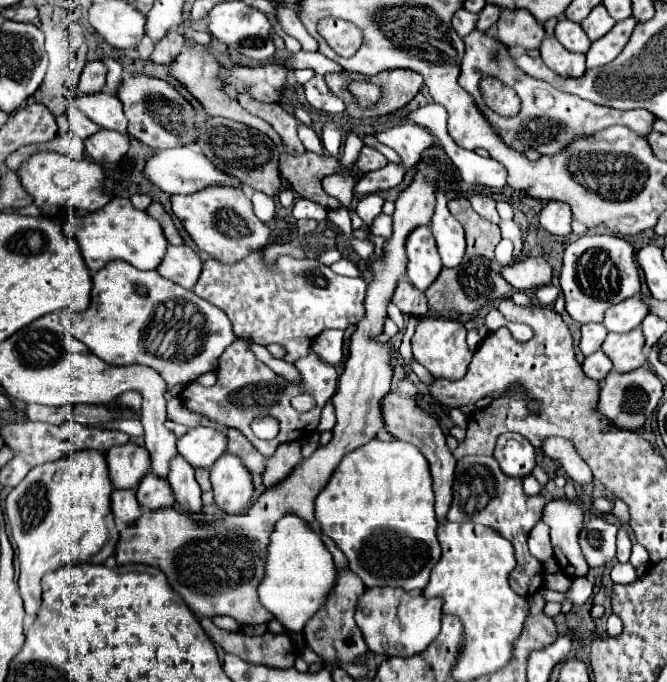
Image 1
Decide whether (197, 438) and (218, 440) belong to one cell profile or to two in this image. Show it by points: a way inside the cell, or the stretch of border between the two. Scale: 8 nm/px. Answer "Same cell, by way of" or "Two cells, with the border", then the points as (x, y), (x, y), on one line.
Same cell, by way of (217, 441)

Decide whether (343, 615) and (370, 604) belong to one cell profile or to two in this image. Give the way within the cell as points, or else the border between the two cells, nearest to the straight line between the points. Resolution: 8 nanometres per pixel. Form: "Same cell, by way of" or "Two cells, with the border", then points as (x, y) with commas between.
Two cells, with the border (366, 588), (357, 607), (355, 621), (363, 634), (363, 639), (367, 643), (369, 652)

